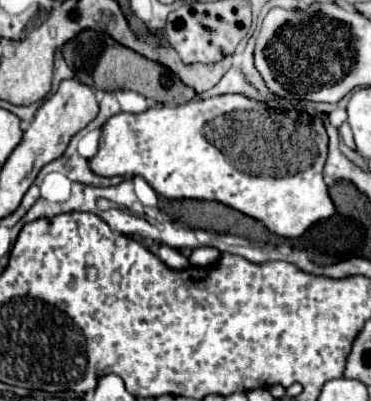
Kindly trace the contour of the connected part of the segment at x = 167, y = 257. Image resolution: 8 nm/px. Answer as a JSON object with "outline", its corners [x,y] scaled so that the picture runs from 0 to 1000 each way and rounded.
{"outline":[[[399,603],[394,613],[399,613],[399,623],[404,623],[410,633],[420,633],[447,663],[458,663],[458,668],[469,668],[469,673],[491,673],[491,668],[507,668],[507,663],[512,663],[507,643],[501,643],[485,623],[453,618],[447,608],[426,608],[426,603]]]}

